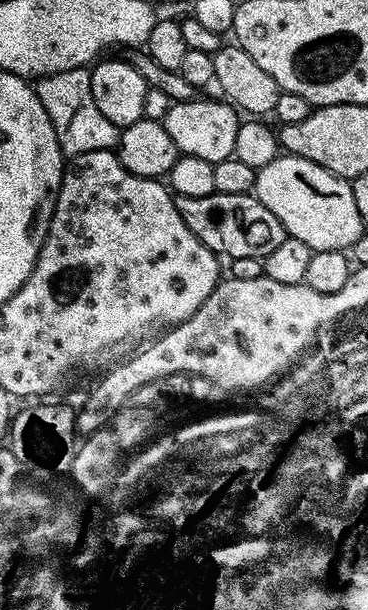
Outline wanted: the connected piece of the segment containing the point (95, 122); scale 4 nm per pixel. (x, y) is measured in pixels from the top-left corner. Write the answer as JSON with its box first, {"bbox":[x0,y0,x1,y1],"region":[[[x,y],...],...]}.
{"bbox":[34,68,121,159],"region":[[[87,68],[46,75],[35,82],[34,88],[46,115],[50,115],[54,135],[65,158],[71,159],[86,151],[115,150],[119,146],[121,126],[110,123],[110,119],[98,111],[94,95],[90,92],[90,72]]]}

